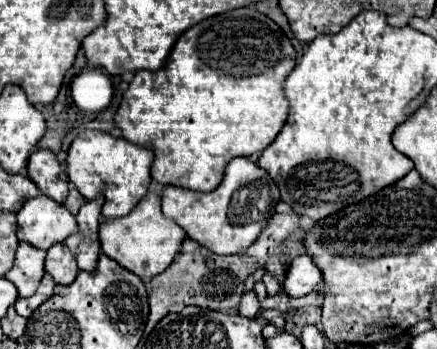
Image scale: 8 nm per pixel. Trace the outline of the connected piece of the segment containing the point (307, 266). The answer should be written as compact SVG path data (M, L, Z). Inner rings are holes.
M302 254L296 256L290 264L290 270L286 274L284 280L284 292L290 298L300 298L312 290L316 290L322 284L322 272L316 266L316 262L312 260L312 256Z

